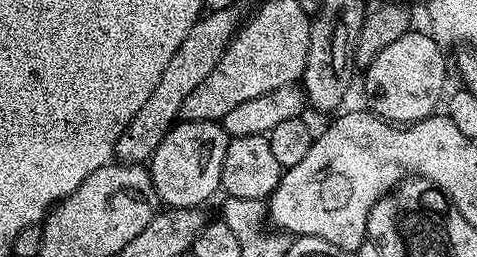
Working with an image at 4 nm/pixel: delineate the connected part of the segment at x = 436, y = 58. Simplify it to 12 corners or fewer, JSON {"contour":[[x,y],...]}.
{"contour":[[404,33],[368,65],[369,111],[399,126],[435,115],[444,48]]}

